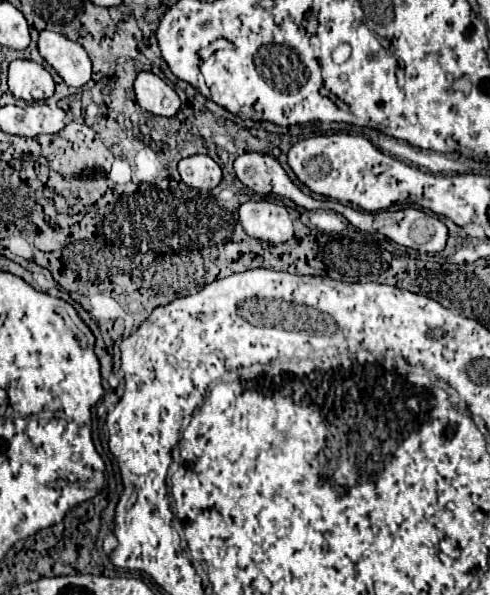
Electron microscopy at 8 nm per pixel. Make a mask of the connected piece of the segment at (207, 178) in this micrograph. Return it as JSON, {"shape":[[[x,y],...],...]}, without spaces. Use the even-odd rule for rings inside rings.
{"shape":[[[191,155],[179,161],[179,173],[183,183],[195,189],[213,189],[221,183],[223,171],[209,155]]]}

